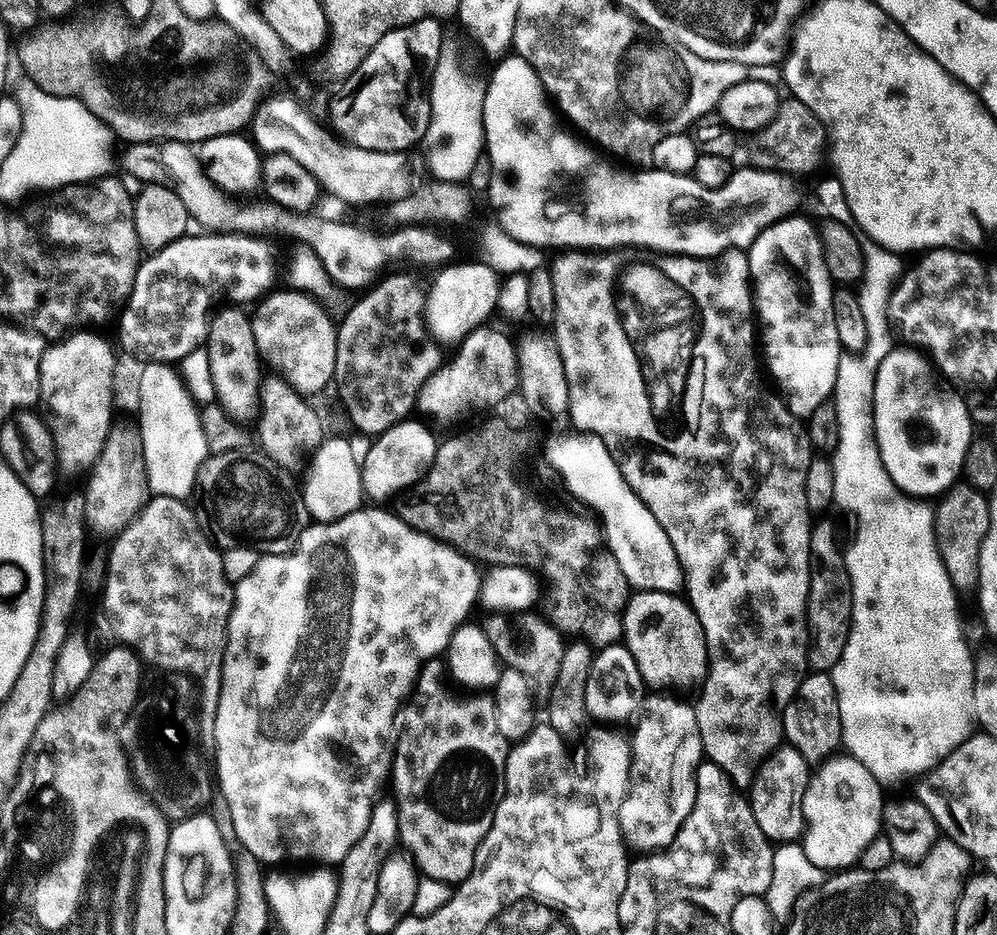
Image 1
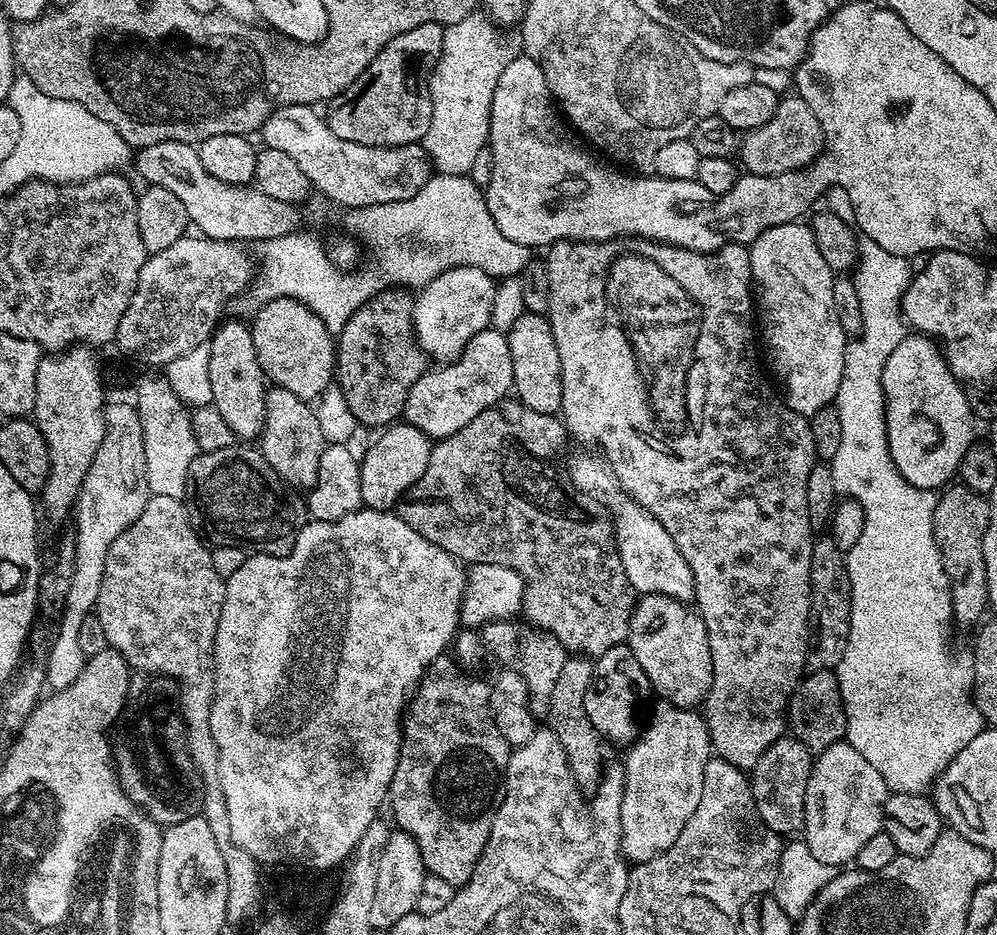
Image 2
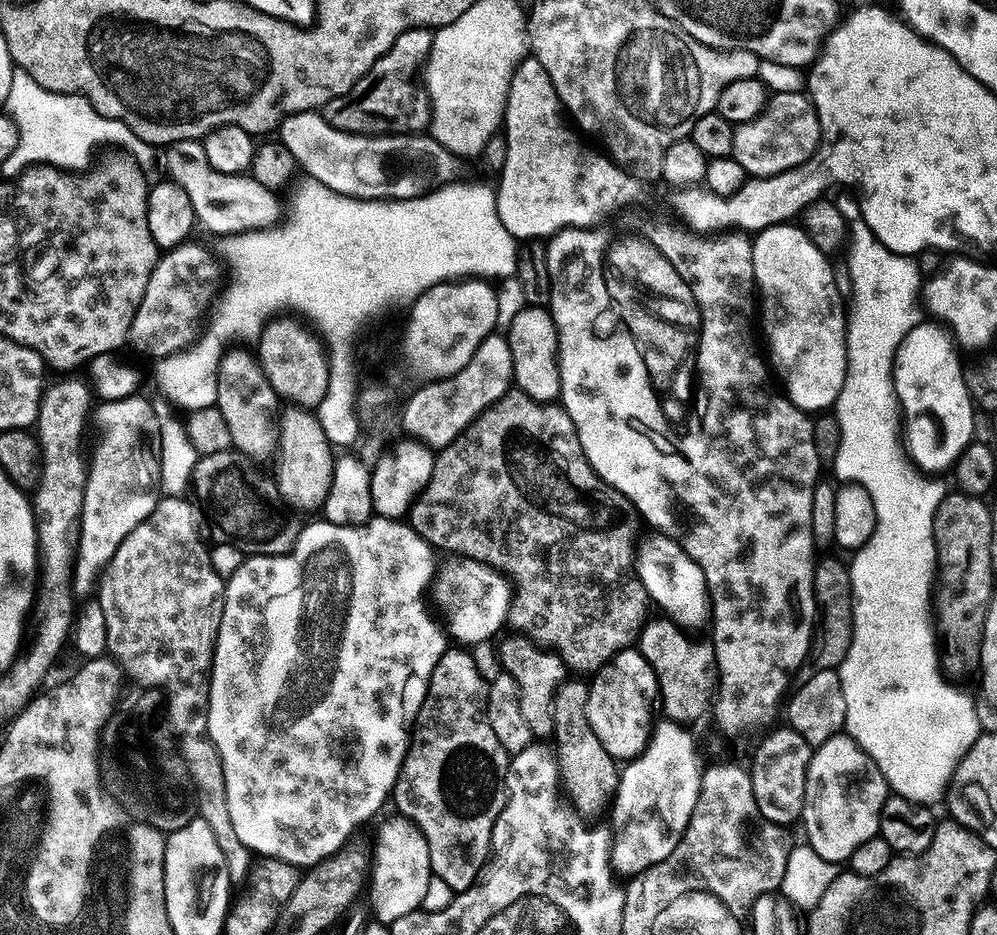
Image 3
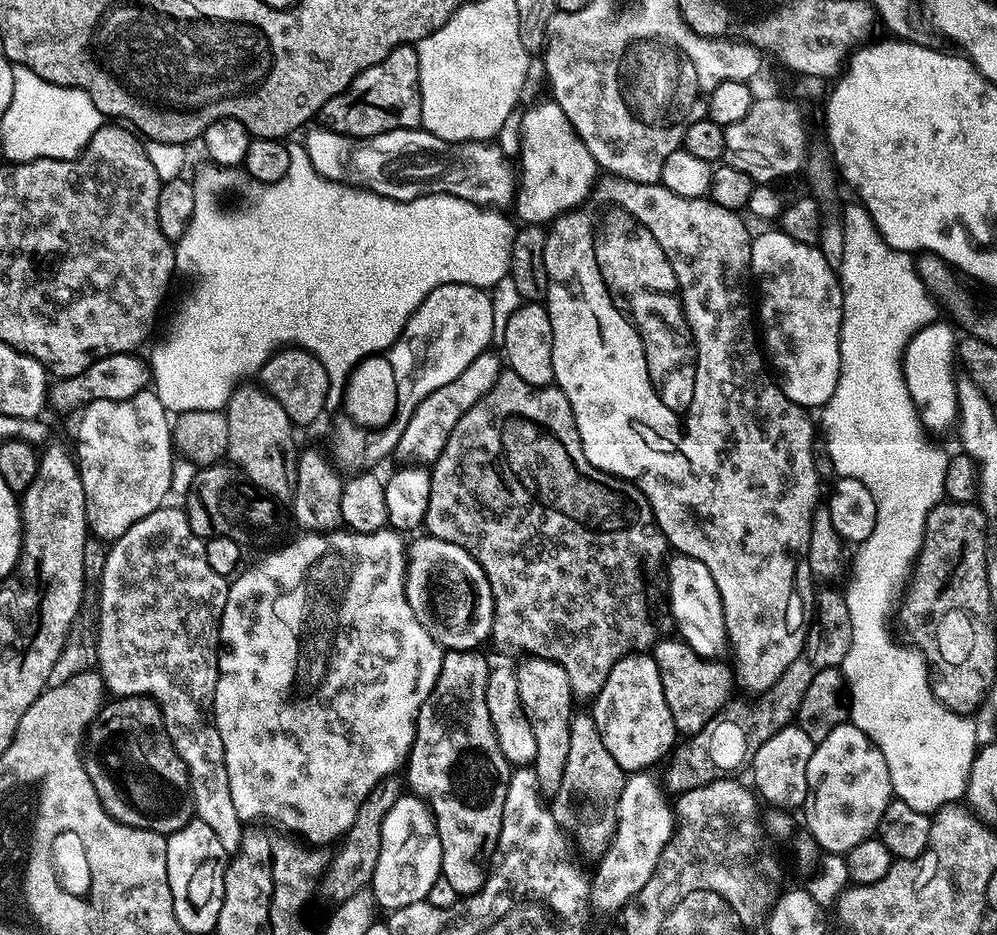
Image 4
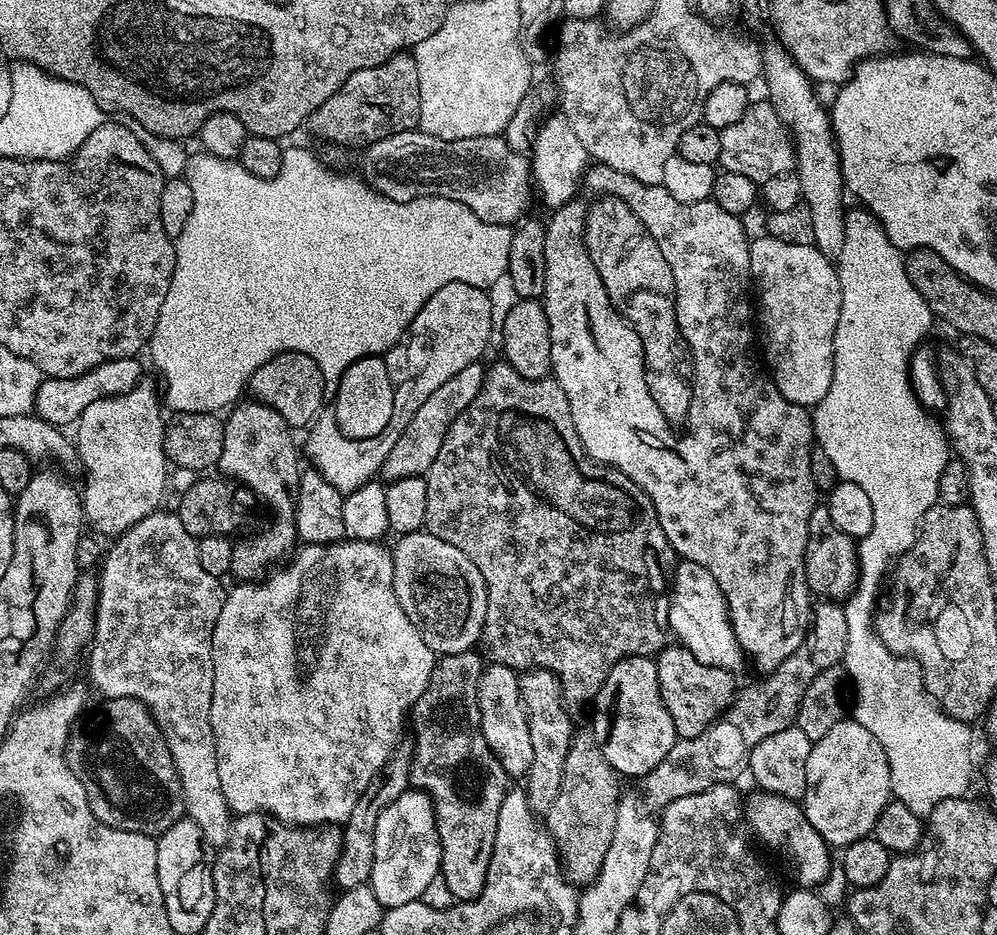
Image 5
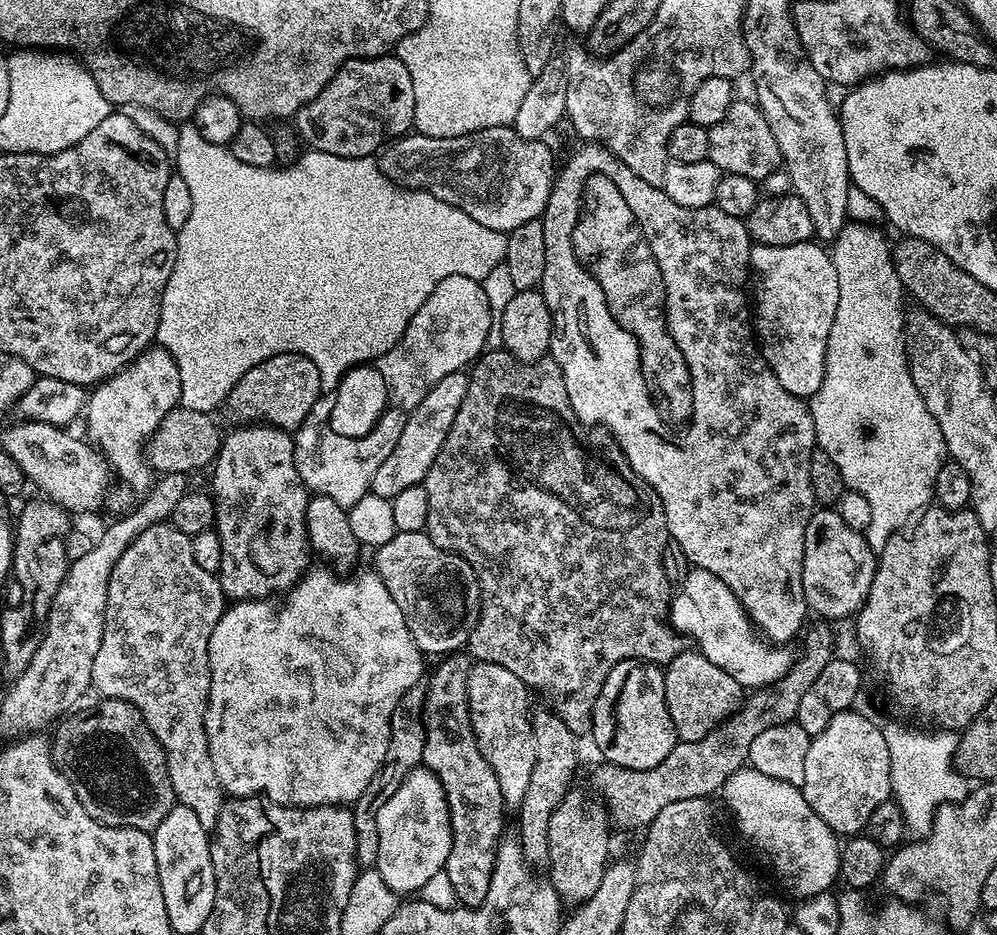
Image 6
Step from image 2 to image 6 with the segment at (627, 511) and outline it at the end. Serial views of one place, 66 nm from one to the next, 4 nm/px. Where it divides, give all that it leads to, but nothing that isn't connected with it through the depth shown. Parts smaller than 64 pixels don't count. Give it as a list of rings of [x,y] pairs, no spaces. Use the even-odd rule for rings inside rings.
[[[695,566],[687,570],[688,577],[680,588],[681,600],[677,602],[676,609],[673,612],[671,609],[670,612],[670,620],[677,633],[688,638],[693,636],[696,639],[695,647],[699,652],[706,658],[710,658],[710,662],[714,662],[718,670],[726,670],[726,674],[730,674],[730,678],[734,678],[734,682],[738,682],[741,689],[761,688],[773,684],[778,678],[786,675],[794,659],[791,647],[773,646],[763,635],[758,634],[748,613],[740,605],[740,599],[732,593],[730,586],[726,586],[726,582],[722,582],[722,578],[710,574],[710,570],[702,570]]]

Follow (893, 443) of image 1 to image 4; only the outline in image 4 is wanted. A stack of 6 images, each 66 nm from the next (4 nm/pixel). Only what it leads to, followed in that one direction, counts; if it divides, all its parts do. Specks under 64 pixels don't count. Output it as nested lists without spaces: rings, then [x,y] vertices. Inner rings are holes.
[[[937,322],[926,325],[914,334],[912,341],[904,348],[904,382],[917,412],[920,413],[922,424],[929,433],[944,432],[951,424],[953,427],[960,411],[960,403],[956,397],[958,336],[952,333],[953,325],[948,324]]]

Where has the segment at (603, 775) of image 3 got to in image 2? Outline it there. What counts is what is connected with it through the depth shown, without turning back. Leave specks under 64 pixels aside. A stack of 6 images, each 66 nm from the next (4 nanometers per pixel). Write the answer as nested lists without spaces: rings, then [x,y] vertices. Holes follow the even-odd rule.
[[[580,654],[569,655],[562,666],[562,674],[558,674],[558,683],[554,685],[554,690],[550,694],[550,706],[548,707],[548,716],[550,721],[552,720],[551,731],[556,733],[558,742],[564,747],[568,769],[572,772],[576,783],[581,786],[592,783],[595,785],[602,776],[602,768],[600,772],[602,740],[586,714],[586,694],[588,683],[592,680],[593,667],[591,659]]]

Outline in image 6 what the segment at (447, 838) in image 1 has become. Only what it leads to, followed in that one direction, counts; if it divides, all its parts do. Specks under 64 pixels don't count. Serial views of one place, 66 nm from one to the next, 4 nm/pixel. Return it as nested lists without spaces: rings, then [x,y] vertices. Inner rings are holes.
[[[464,650],[445,655],[441,660],[444,661],[433,670],[432,677],[430,677],[430,672],[426,680],[423,714],[426,726],[426,744],[422,764],[436,775],[438,782],[444,788],[452,823],[452,845],[443,870],[450,876],[457,901],[463,907],[476,908],[486,898],[486,890],[490,890],[490,878],[496,869],[496,851],[505,835],[504,812],[506,813],[506,805],[502,798],[502,790],[498,786],[498,778],[494,778],[494,770],[490,770],[490,762],[486,762],[470,722],[468,675],[474,661],[471,655]]]

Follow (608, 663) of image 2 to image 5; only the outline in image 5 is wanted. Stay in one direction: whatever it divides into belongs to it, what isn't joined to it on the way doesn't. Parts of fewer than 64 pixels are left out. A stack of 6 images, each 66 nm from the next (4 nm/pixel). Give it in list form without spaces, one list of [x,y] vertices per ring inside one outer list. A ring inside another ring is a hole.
[[[627,656],[619,660],[596,695],[594,707],[596,713],[592,716],[590,731],[606,762],[610,762],[621,777],[647,776],[676,745],[674,718],[670,718],[670,710],[666,710],[662,702],[656,661],[651,656]]]

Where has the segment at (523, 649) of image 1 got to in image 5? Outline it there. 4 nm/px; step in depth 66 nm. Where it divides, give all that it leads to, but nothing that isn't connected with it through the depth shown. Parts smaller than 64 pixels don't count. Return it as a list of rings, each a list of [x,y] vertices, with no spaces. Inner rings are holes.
[[[530,668],[519,673],[520,697],[526,714],[526,722],[530,726],[530,747],[534,750],[534,758],[530,762],[526,773],[526,791],[530,806],[537,810],[546,810],[558,798],[558,786],[562,786],[562,770],[566,766],[566,754],[570,754],[574,727],[572,716],[567,712],[564,691],[560,685],[560,677],[545,668]]]

